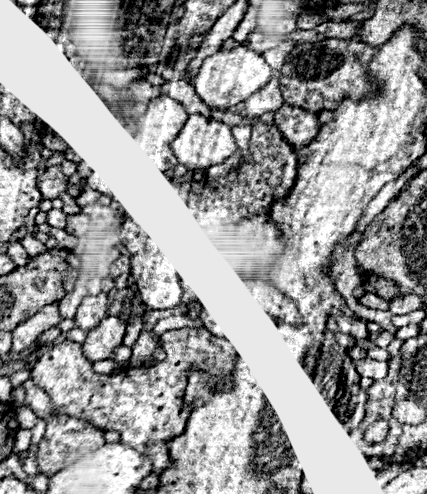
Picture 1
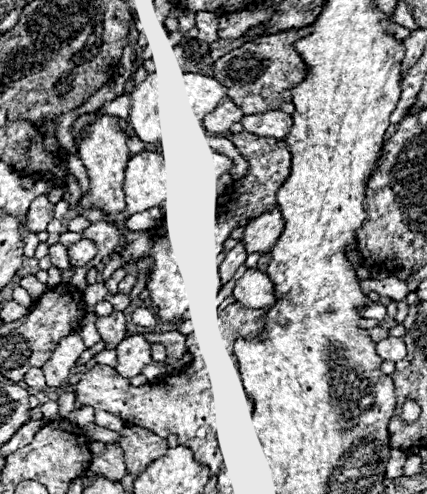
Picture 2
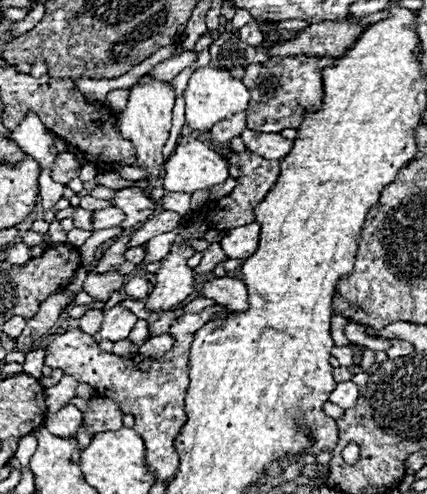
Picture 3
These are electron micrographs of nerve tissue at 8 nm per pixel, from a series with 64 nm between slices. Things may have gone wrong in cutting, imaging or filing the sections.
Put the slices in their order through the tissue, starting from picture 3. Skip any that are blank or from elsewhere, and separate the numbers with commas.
3, 2, 1

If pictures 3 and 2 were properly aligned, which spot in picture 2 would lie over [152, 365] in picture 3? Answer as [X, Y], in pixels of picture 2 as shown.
[179, 383]

